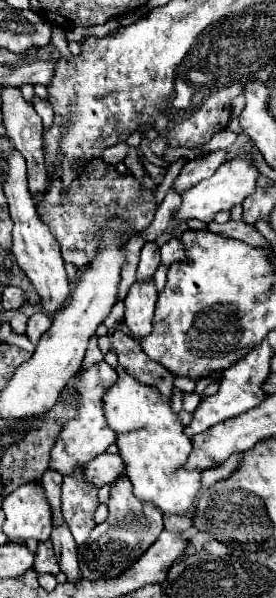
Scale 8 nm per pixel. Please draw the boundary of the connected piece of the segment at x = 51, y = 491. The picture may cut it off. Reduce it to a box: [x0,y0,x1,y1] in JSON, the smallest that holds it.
[42,469,65,525]

